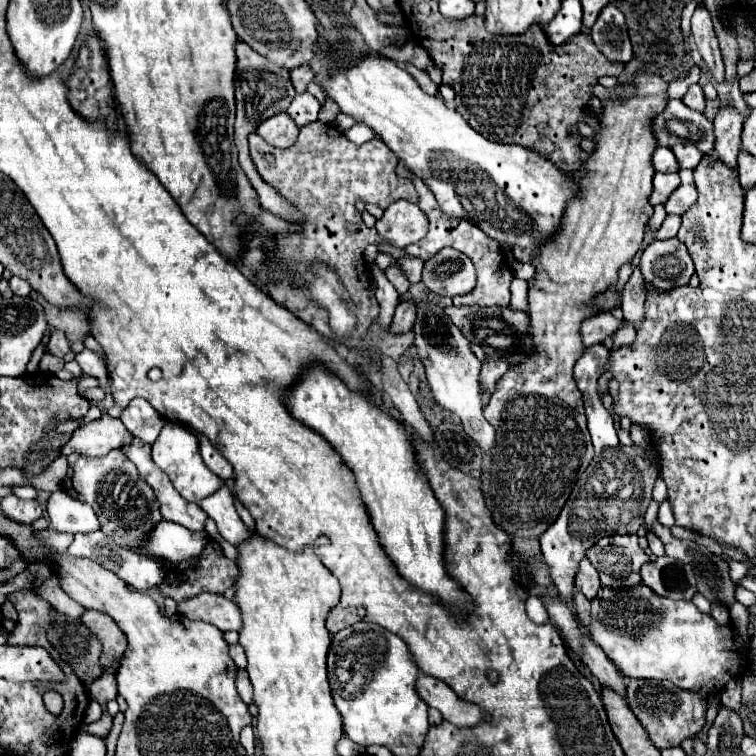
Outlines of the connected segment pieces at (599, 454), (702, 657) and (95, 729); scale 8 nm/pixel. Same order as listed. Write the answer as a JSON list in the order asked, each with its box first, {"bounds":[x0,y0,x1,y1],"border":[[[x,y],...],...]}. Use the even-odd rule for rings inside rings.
[{"bounds":[539,344,657,618],"border":[[[599,344],[587,348],[585,354],[575,364],[575,382],[583,392],[585,416],[595,446],[595,458],[575,482],[567,506],[561,510],[557,522],[539,538],[545,566],[549,566],[549,576],[553,578],[553,584],[557,586],[561,598],[569,602],[569,608],[573,610],[575,618],[577,612],[573,608],[573,594],[575,594],[573,588],[575,588],[579,562],[585,558],[585,552],[589,550],[589,546],[593,546],[593,542],[597,542],[597,538],[609,534],[635,534],[639,530],[657,480],[657,468],[649,460],[639,456],[637,450],[629,450],[621,446],[613,426],[613,418],[605,410],[601,398],[597,396],[597,380],[603,372],[607,372],[603,370],[607,362],[609,362],[609,348]],[[603,504],[605,508],[599,508]]]},{"bounds":[589,584,749,700],"border":[[[643,584],[621,592],[601,588],[591,602],[591,614],[593,624],[589,634],[593,642],[603,648],[627,678],[669,680],[707,700],[721,694],[729,680],[741,678],[749,668],[749,644],[733,622],[721,626],[711,614],[703,614],[693,602],[659,598]]]},{"bounds":[89,712,113,738],"border":[[[103,712],[103,716],[89,726],[89,732],[95,734],[95,736],[103,736],[105,738],[109,734],[109,730],[111,730],[111,722],[113,722],[113,716],[109,712]]]}]

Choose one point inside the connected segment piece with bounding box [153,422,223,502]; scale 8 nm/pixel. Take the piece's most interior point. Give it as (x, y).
(176, 451)

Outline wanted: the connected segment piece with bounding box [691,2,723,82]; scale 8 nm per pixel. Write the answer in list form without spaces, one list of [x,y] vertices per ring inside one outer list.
[[[701,2],[691,18],[691,34],[693,40],[701,52],[703,62],[707,64],[707,68],[711,70],[711,76],[715,80],[723,80],[723,60],[721,60],[721,50],[719,50],[719,42],[713,30],[713,22],[709,16],[709,10],[705,8],[705,4]]]

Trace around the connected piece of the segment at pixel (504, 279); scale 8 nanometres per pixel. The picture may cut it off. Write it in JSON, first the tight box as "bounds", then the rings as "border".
{"bounds":[397,164,513,306],"border":[[[403,164],[397,166],[397,174],[401,176],[409,176],[419,192],[419,208],[421,212],[427,216],[429,220],[429,232],[423,240],[419,240],[417,244],[411,244],[405,248],[405,252],[409,256],[417,256],[421,260],[429,260],[431,256],[435,256],[443,246],[453,246],[459,252],[463,252],[465,256],[471,258],[471,262],[475,264],[477,270],[477,284],[475,288],[465,294],[465,296],[455,296],[453,304],[457,306],[509,306],[509,284],[513,280],[513,274],[505,262],[503,250],[499,242],[493,242],[493,238],[485,236],[485,232],[479,226],[473,226],[473,222],[465,222],[465,220],[457,220],[457,218],[449,218],[447,214],[443,214],[443,210],[439,210],[437,200],[433,198],[433,192],[425,186],[425,182],[421,182],[421,178],[417,178],[411,170],[407,170]]]}

